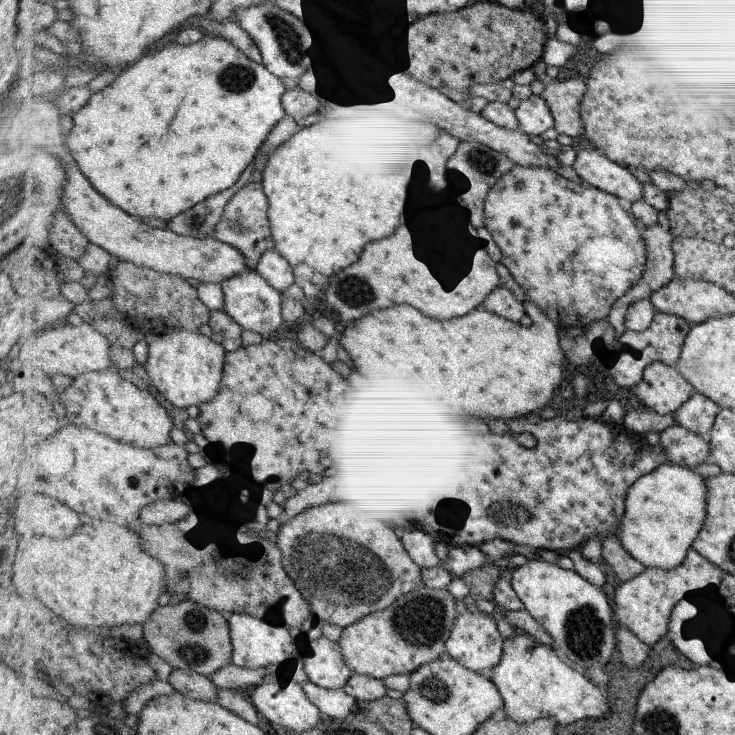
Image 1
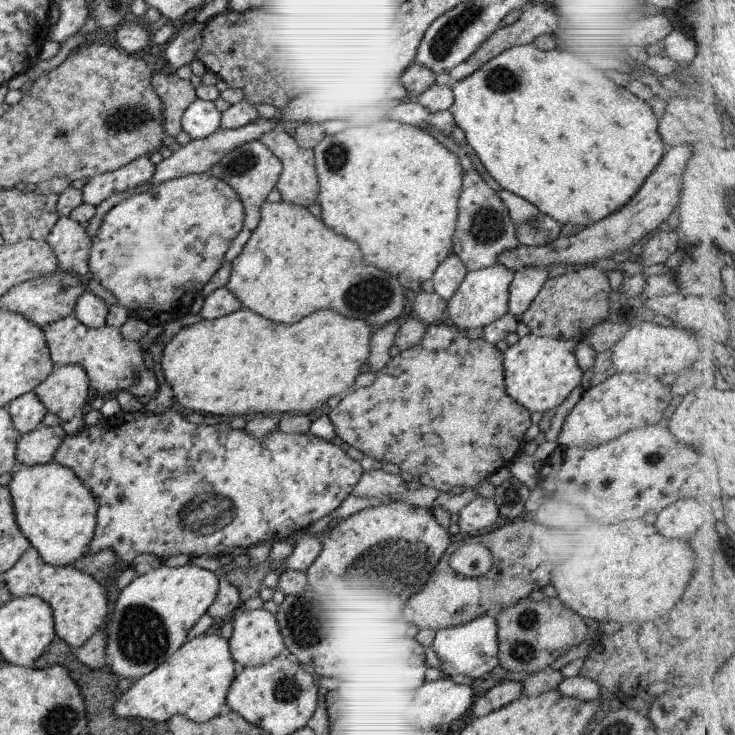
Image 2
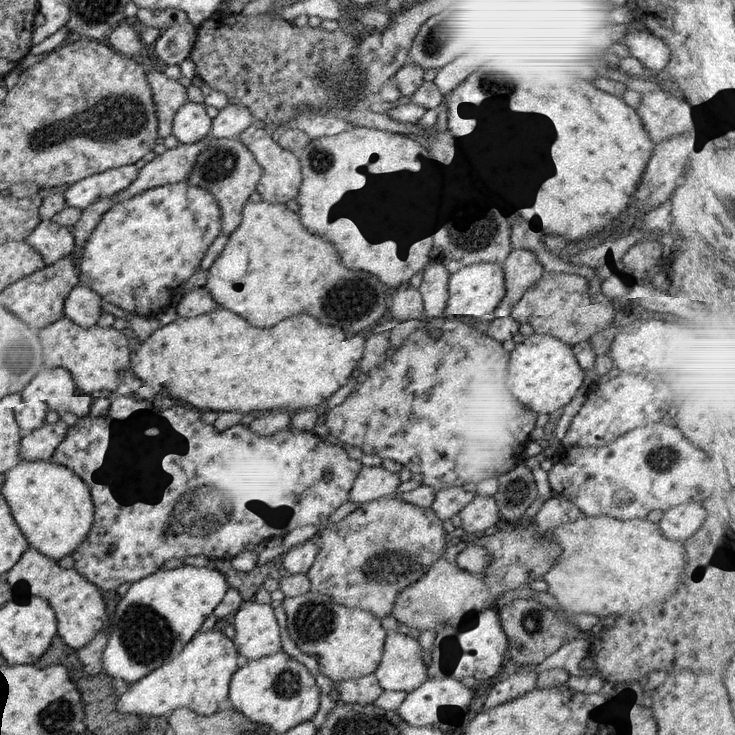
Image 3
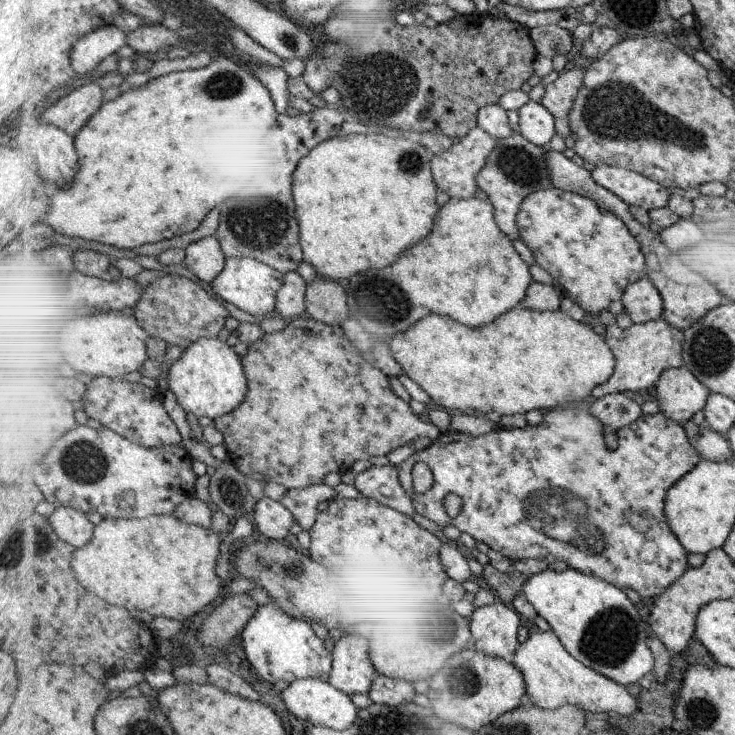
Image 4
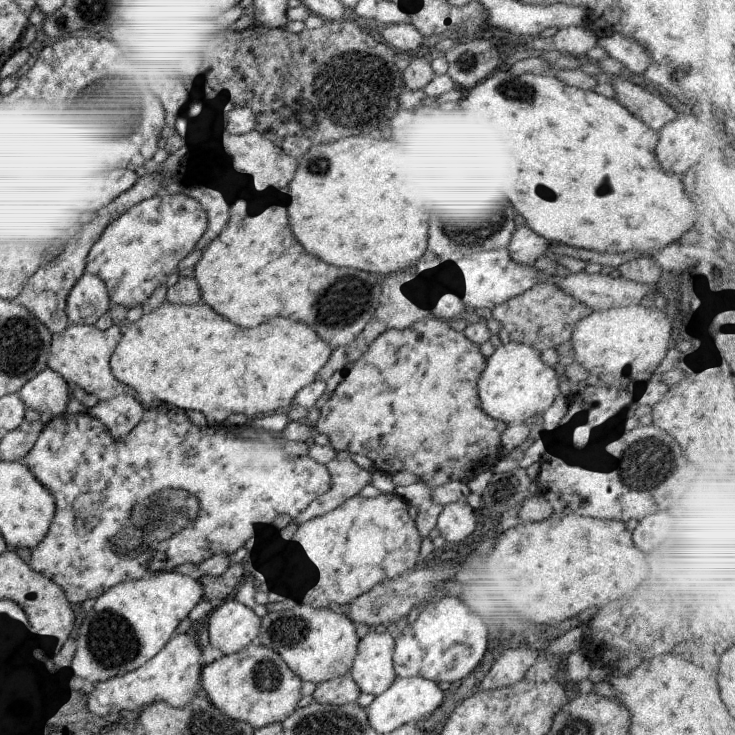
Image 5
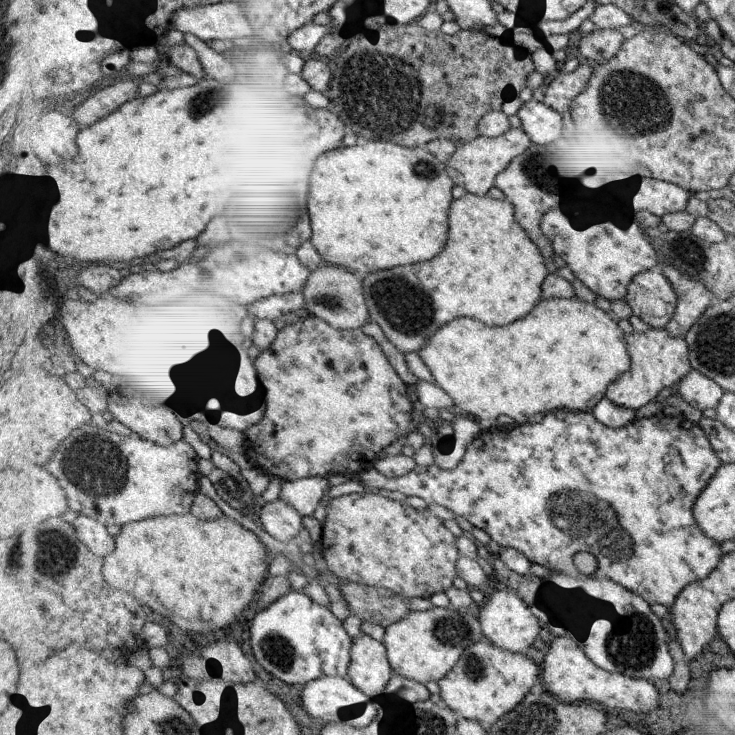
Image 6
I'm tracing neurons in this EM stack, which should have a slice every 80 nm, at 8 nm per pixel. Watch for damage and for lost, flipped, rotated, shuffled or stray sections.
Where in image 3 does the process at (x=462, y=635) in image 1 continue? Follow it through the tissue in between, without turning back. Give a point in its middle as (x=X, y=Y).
(x=256, y=635)

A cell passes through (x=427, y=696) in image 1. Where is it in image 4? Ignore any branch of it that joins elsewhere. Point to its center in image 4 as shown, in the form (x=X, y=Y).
(x=470, y=690)

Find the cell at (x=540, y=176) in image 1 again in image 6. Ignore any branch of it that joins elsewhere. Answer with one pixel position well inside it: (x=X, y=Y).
(x=604, y=248)

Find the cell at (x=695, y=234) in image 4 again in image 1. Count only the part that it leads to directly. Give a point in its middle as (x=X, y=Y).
(x=659, y=270)

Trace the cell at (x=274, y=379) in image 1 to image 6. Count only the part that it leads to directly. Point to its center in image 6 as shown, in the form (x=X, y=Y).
(x=332, y=402)

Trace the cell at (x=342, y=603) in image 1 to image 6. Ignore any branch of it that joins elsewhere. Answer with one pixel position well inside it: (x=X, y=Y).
(x=372, y=541)

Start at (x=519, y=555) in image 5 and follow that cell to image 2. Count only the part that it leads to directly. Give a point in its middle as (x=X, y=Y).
(x=626, y=572)

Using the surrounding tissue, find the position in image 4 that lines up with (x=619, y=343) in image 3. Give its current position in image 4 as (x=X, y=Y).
(x=125, y=344)

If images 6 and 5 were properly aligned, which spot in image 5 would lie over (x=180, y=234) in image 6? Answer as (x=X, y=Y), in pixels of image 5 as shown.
(x=554, y=234)

